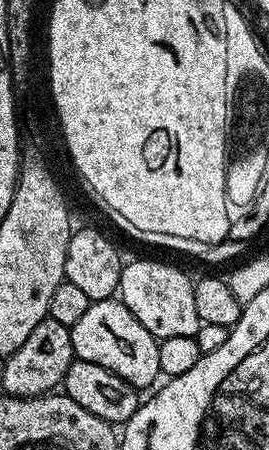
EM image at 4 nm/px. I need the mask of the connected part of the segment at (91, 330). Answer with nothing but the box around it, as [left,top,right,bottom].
[70,298,160,389]

